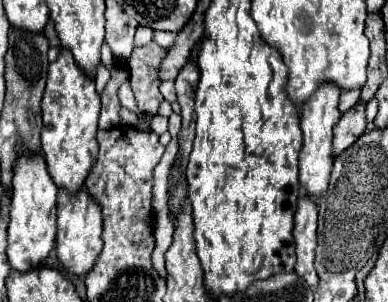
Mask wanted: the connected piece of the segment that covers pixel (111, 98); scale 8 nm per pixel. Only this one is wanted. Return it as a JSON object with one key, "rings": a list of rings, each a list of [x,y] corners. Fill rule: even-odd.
{"rings":[[[117,66],[115,72],[111,74],[111,80],[107,82],[103,94],[101,94],[101,118],[99,118],[99,128],[113,128],[119,124],[119,98],[117,98],[117,88],[123,84],[127,78],[127,72],[123,66]]]}

